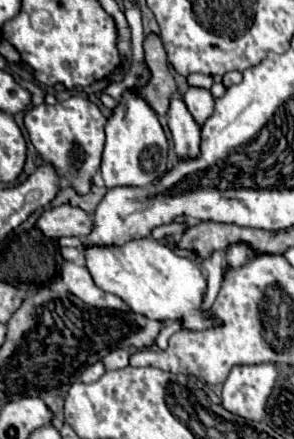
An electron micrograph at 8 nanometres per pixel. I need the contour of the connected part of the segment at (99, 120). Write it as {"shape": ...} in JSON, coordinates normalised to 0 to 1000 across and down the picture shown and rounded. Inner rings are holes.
{"shape":[[[241,219],[214,232],[194,232],[187,241],[133,237],[85,260],[85,292],[99,301],[105,328],[146,355],[153,374],[173,374],[187,392],[255,428],[262,442],[296,442],[316,424],[316,401],[344,374],[357,278],[364,273],[330,237],[282,219]]]}

